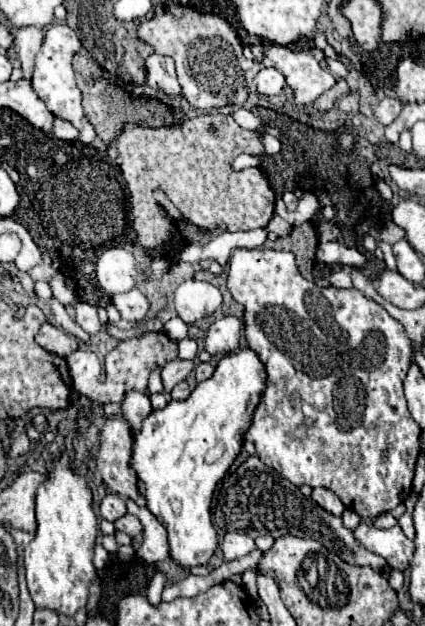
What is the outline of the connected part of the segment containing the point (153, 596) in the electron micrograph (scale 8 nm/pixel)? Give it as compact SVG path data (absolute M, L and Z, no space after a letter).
M156 572L146 591L147 599L153 606L157 606L160 603L165 583L165 575L161 572Z

